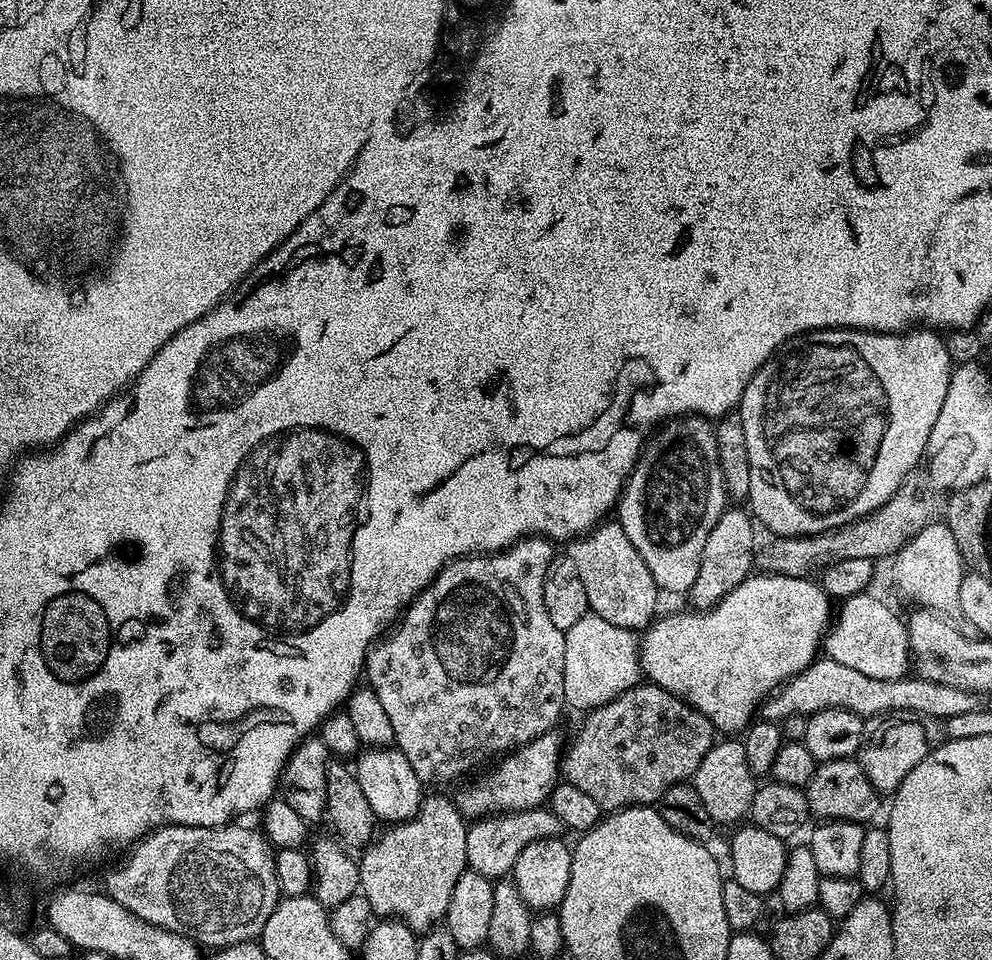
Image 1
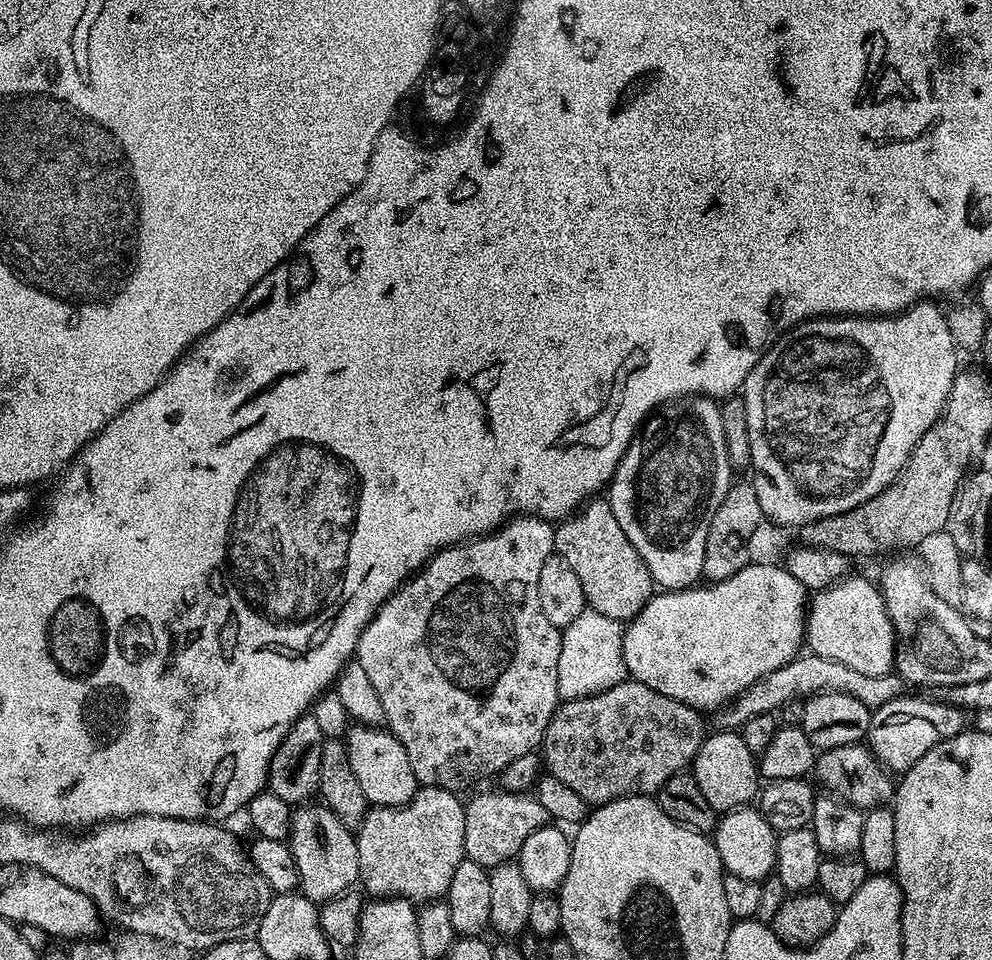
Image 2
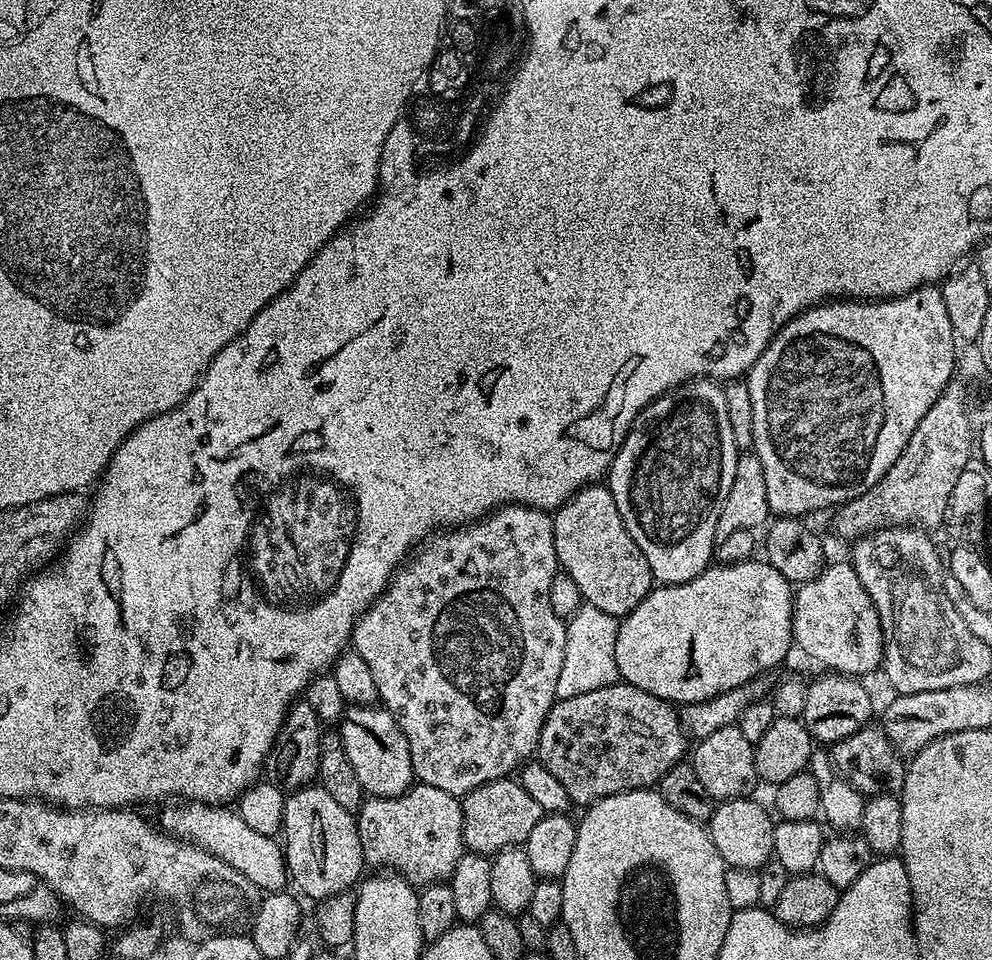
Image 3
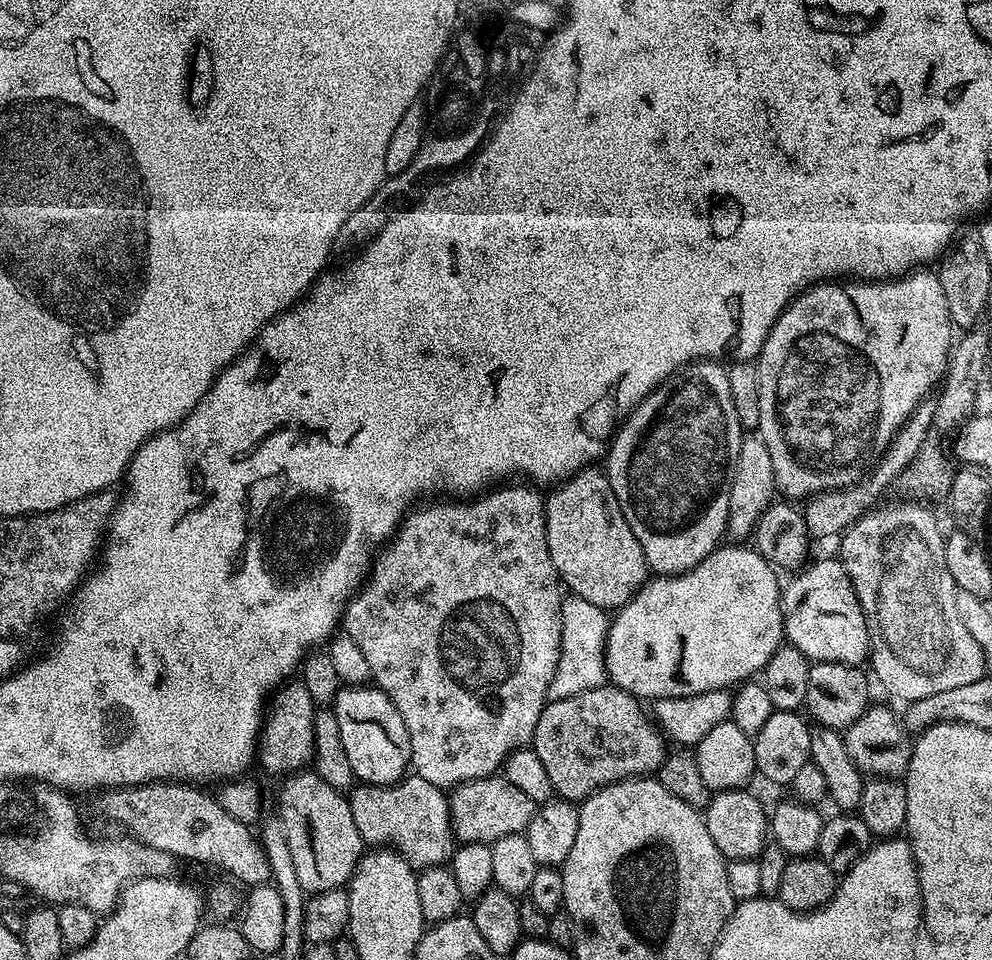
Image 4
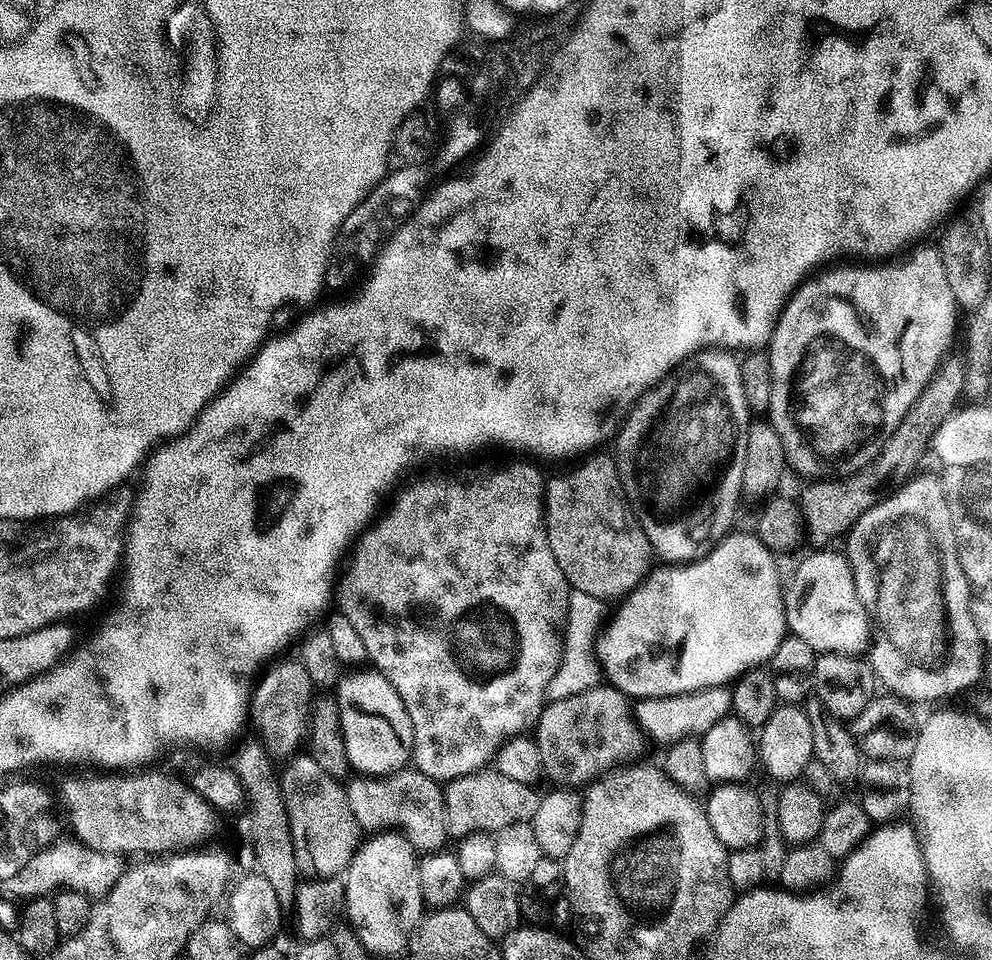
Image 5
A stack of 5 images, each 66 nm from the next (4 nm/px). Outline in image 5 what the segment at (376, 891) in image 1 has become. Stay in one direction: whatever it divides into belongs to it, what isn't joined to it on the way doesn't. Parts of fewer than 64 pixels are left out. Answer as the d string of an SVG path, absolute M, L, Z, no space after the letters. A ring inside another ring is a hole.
M405 766L384 776L353 775L346 783L350 810L360 828L366 832L399 830L418 852L439 851L447 841L443 789L428 775Z

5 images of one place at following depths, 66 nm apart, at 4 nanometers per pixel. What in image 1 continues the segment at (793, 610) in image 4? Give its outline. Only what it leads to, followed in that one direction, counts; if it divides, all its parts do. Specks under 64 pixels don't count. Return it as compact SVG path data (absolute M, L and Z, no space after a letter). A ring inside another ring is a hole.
M865 590L857 593L856 596L849 596L843 601L844 604L839 605L838 611L834 616L834 623L829 627L823 641L822 648L826 653L827 659L833 660L834 662L842 662L842 666L850 666L854 670L859 670L860 673L868 675L870 678L902 678L903 676L909 675L910 665L913 663L912 659L912 648L908 645L908 626L907 623L891 608L888 604L883 604L876 596L871 596L871 591Z

